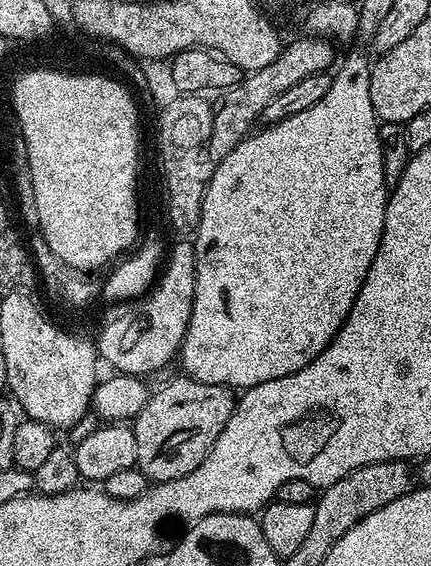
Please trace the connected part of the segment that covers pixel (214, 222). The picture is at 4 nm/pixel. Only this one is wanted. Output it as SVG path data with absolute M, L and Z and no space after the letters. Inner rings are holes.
M353 51L349 55L349 59L345 59L332 72L333 80L331 81L331 89L327 89L327 93L323 93L323 101L315 101L315 105L311 105L311 109L303 109L303 113L295 113L295 117L287 117L278 123L270 123L262 126L260 129L254 130L248 137L242 139L241 144L235 149L231 149L231 153L227 153L227 157L223 157L223 161L215 169L215 173L211 177L211 181L205 190L203 196L203 205L201 206L201 216L197 222L197 230L195 238L192 240L195 249L195 301L191 311L191 321L187 327L185 340L179 352L179 364L186 376L198 379L204 383L211 385L223 385L230 389L248 389L255 385L263 385L263 381L275 381L279 377L287 377L291 373L295 373L299 369L303 369L307 365L311 365L311 361L315 361L315 357L319 357L319 353L323 353L323 349L327 349L327 345L337 336L337 331L343 325L345 318L349 316L351 305L355 301L355 297L359 293L359 289L363 285L363 281L367 277L367 269L371 269L371 261L375 261L377 250L379 249L379 241L383 237L383 225L385 224L385 206L389 200L390 188L385 181L383 173L383 149L381 148L381 128L375 109L371 105L371 73L372 66L365 67L365 59L359 52Z

